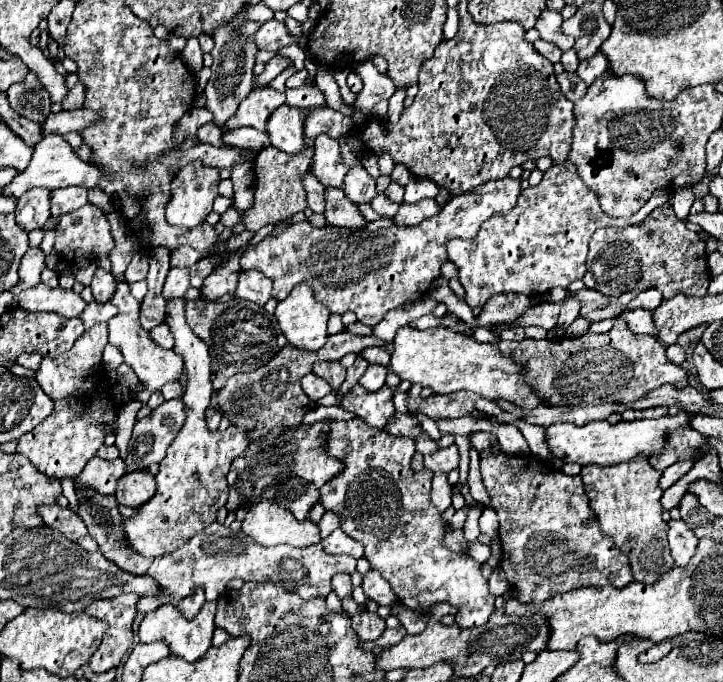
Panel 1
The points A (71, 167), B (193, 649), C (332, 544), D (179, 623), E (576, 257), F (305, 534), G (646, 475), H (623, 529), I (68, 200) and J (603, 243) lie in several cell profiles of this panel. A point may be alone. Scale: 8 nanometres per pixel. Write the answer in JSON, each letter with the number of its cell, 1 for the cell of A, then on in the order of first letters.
{"A":1,"B":2,"C":3,"D":2,"E":4,"F":5,"G":6,"H":6,"I":7,"J":8}

